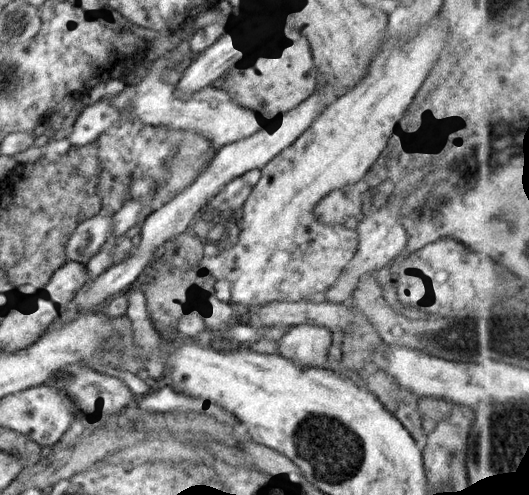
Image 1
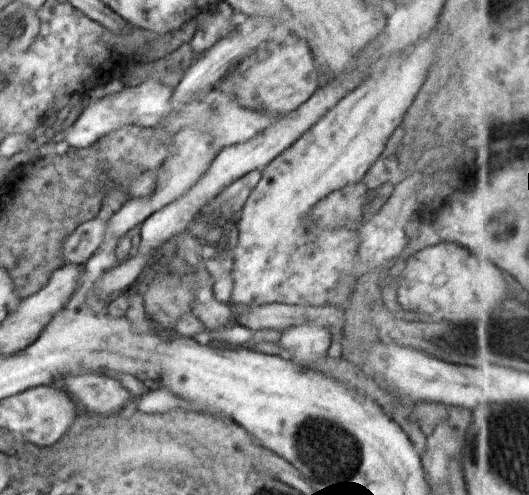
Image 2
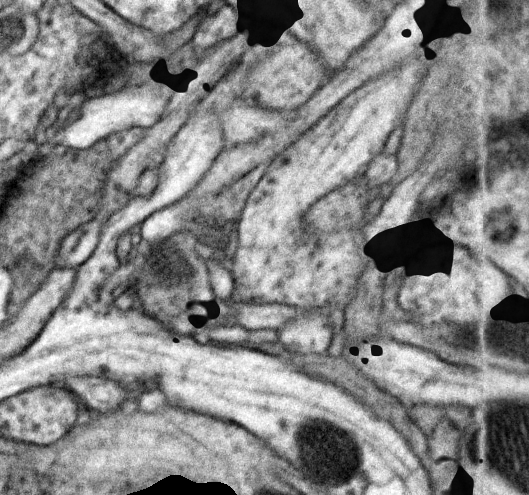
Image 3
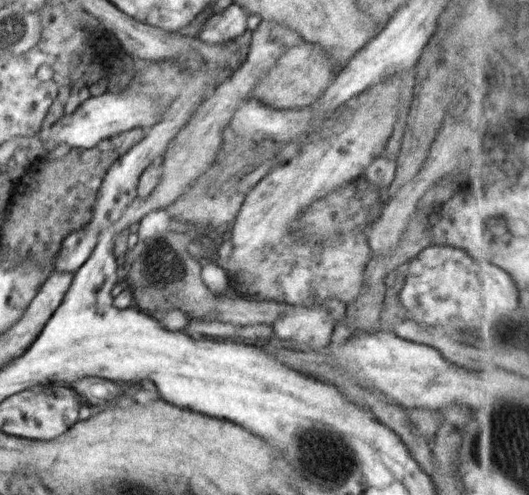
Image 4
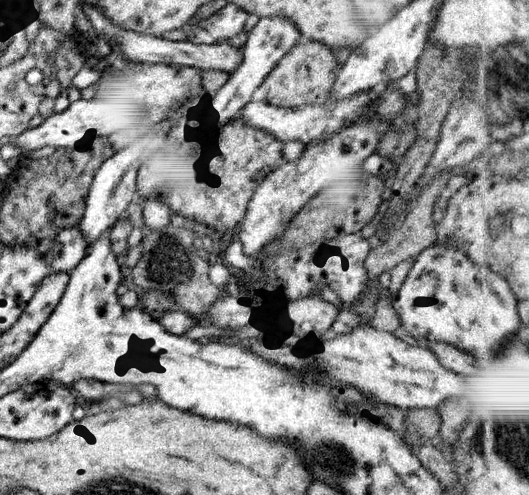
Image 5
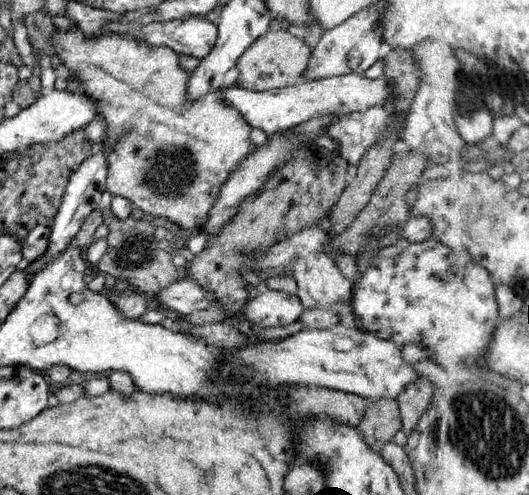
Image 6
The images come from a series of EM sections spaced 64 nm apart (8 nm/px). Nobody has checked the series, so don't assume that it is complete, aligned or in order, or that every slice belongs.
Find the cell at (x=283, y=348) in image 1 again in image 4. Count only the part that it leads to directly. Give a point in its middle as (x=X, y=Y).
(x=309, y=328)

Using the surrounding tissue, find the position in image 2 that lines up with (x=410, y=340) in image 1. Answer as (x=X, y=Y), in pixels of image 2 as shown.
(x=409, y=342)

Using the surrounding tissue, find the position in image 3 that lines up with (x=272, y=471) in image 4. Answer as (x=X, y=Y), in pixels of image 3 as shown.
(x=276, y=471)

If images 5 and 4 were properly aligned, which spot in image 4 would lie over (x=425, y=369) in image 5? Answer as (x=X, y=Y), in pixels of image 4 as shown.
(x=426, y=365)

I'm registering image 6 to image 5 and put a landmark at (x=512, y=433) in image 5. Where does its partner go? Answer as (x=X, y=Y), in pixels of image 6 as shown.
(x=466, y=427)

